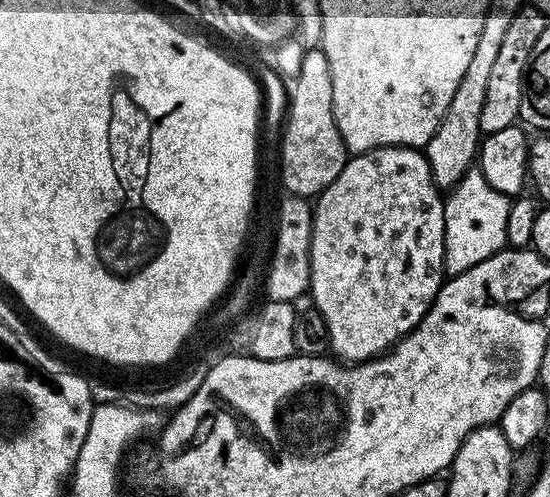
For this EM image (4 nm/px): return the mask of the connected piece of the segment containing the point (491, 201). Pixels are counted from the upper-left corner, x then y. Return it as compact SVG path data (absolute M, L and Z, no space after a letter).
M479 170L466 172L464 178L444 197L445 201L445 270L449 276L458 276L463 270L471 270L488 256L506 247L507 214L510 197L499 194L495 186L483 178Z

